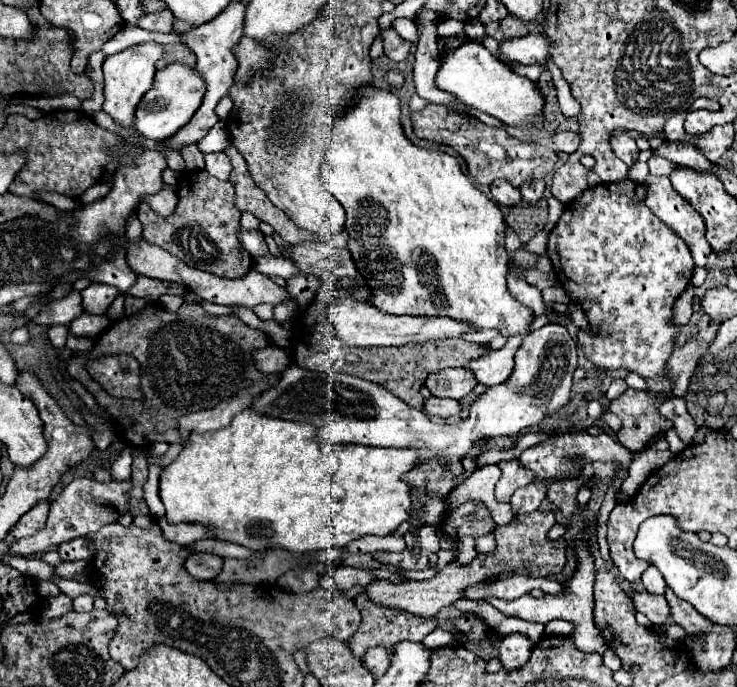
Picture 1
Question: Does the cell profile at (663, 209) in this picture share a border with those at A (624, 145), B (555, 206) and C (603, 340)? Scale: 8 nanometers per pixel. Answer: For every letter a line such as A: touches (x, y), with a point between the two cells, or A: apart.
A: apart
B: apart
C: touches (667, 225)

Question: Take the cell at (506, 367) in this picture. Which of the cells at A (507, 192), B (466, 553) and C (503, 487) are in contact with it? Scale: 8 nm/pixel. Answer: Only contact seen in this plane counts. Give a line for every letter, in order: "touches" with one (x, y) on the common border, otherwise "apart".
A: apart
B: apart
C: apart

